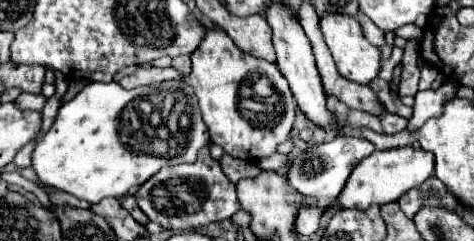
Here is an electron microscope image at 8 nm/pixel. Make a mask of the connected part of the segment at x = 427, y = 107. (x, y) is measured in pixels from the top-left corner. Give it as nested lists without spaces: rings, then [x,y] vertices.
[[[444,82],[438,90],[424,90],[416,94],[416,104],[413,106],[414,120],[408,120],[408,130],[416,130],[432,117],[440,116],[444,102],[454,98],[456,84]]]

